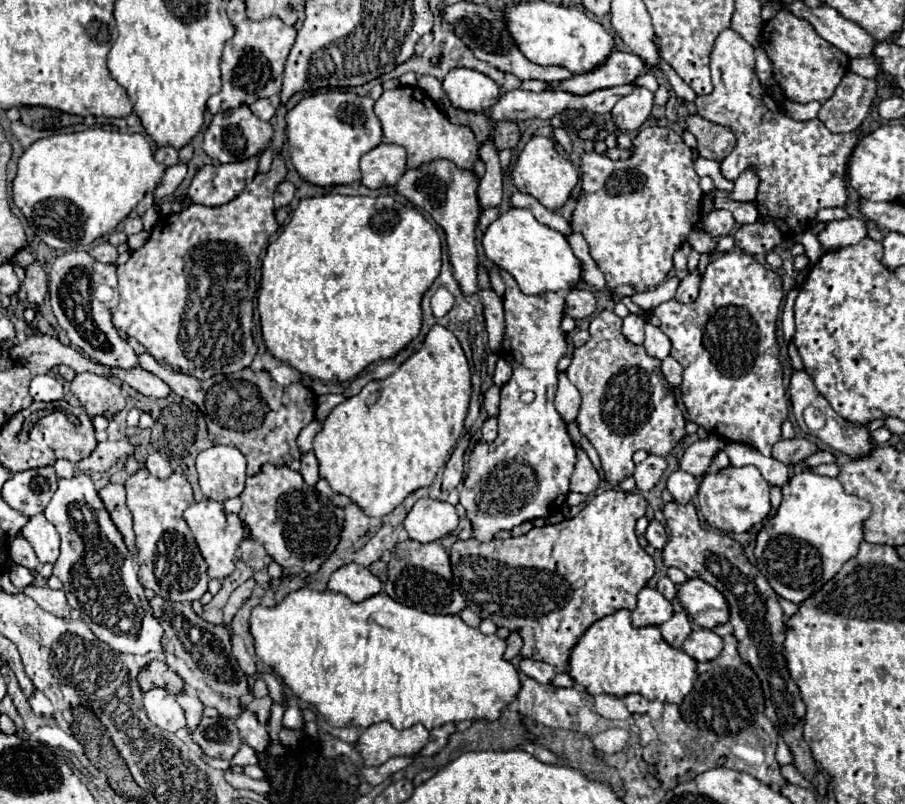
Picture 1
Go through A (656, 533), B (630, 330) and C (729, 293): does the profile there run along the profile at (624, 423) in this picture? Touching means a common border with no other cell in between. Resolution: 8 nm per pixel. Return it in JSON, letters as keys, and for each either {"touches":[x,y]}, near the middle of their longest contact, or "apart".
{"A":"apart","B":{"touches":[626,338]},"C":{"touches":[684,413]}}

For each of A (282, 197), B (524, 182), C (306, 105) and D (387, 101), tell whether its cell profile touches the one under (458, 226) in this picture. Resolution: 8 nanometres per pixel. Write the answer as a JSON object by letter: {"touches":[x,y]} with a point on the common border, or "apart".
{"A":"apart","B":"apart","C":{"touches":[344,184]},"D":{"touches":[443,159]}}

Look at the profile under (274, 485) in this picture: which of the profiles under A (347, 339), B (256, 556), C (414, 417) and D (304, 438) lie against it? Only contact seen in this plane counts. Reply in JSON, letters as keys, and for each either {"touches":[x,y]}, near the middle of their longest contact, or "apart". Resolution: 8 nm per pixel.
{"A":"apart","B":{"touches":[259,542]},"C":{"touches":[304,480]},"D":"apart"}

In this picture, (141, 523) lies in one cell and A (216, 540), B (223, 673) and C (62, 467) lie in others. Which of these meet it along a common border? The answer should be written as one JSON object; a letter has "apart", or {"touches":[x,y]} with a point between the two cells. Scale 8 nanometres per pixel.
{"A":{"touches":[194,539]},"B":{"touches":[170,599]},"C":"apart"}

